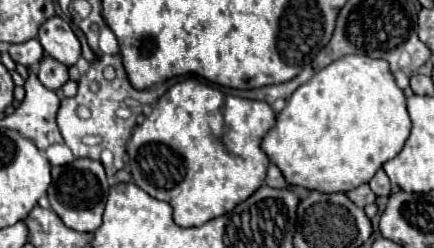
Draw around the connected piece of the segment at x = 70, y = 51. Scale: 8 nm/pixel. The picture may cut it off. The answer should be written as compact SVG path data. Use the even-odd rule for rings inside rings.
M60 16L46 20L46 24L40 28L38 40L48 56L66 66L74 66L82 54L82 46L76 34L72 32L70 24L64 22Z

